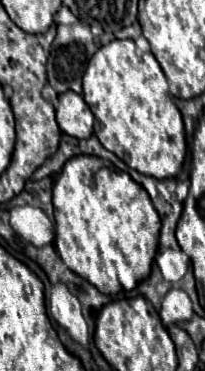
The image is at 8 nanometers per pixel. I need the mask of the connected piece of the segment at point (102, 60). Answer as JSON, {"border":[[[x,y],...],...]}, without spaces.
{"border":[[[132,39],[112,41],[100,47],[90,59],[88,69],[82,77],[82,87],[84,101],[96,117],[94,135],[108,151],[114,151],[114,155],[118,155],[128,167],[136,169],[142,175],[150,175],[154,179],[172,179],[178,175],[186,156],[184,123],[178,107],[168,93],[166,77],[152,53],[138,51]]]}

